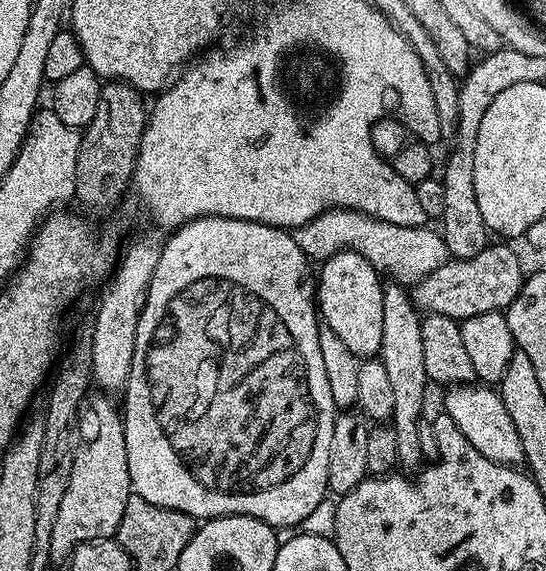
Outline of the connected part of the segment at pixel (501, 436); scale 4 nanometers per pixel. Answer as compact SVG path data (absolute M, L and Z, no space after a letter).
M462 384L450 386L444 391L445 406L443 412L467 436L475 452L483 452L487 460L497 462L500 466L520 467L525 461L523 444L519 440L519 432L511 415L507 412L507 404L503 404L500 393L485 384Z

